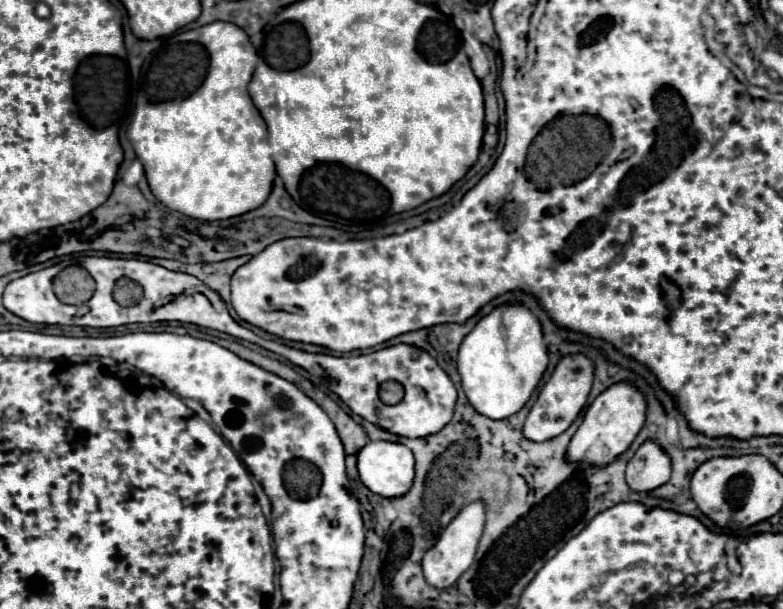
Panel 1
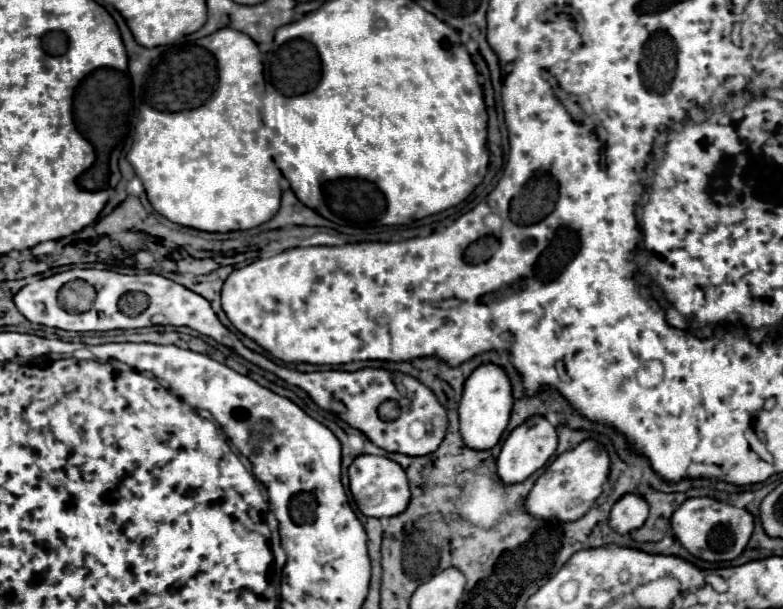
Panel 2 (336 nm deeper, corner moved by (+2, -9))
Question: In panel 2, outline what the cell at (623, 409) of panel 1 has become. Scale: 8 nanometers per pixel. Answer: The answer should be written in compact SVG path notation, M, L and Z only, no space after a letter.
M583 440L575 448L559 454L549 468L537 478L533 490L527 496L525 510L535 518L559 518L563 522L583 516L603 492L603 484L609 478L611 460L609 452L595 440Z

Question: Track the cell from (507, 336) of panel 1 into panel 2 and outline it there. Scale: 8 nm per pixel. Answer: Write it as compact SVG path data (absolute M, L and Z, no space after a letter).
M497 364L477 366L471 372L471 376L465 380L463 396L459 404L459 422L461 422L459 430L463 440L467 440L467 446L475 450L493 448L509 424L511 408L513 408L513 394L511 394L511 380L507 372Z

